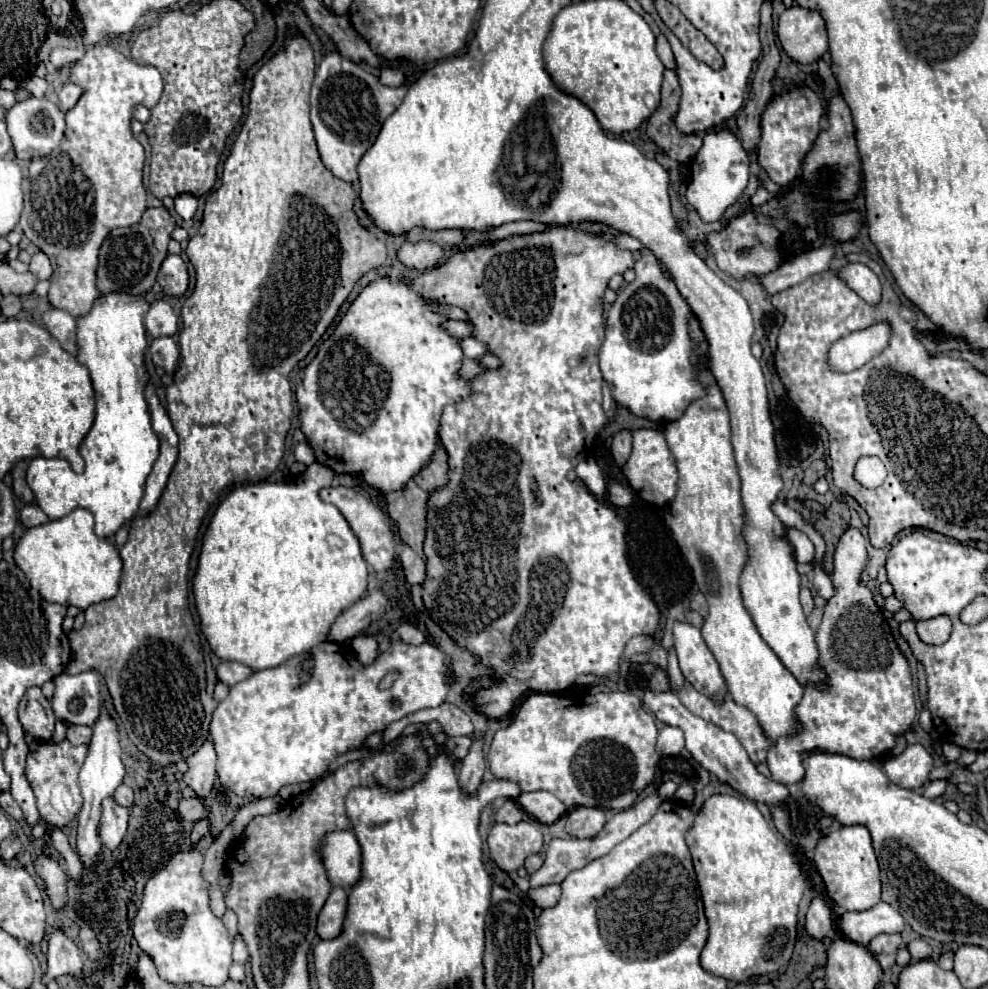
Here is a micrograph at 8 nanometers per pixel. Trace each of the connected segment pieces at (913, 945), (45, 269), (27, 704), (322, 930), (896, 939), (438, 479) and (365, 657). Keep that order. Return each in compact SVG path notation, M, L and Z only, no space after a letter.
M923 938L911 940L911 942L907 944L907 948L909 948L909 952L911 952L913 962L919 962L919 960L925 960L925 958L931 956L931 946L929 946Z
M35 252L29 262L29 272L35 274L35 278L39 278L39 280L47 280L53 272L49 258L43 252Z
M37 686L29 688L25 698L19 702L19 722L23 724L23 730L31 734L37 742L47 742L51 738L55 716L49 700L41 694Z
M333 888L317 920L317 934L323 940L337 938L343 932L343 922L347 914L347 892L343 888Z
M879 934L869 942L873 954L895 954L901 946L901 934Z
M437 442L437 450L433 452L431 460L427 462L427 466L421 468L419 474L415 474L413 480L415 480L423 490L431 492L431 490L443 488L443 484L447 484L447 470L449 470L449 466L447 466L447 452L445 452L445 448L441 448L441 444Z
M363 634L355 636L353 642L351 642L351 646L357 652L361 664L371 664L371 660L375 660L377 648L379 648L377 636L363 636Z

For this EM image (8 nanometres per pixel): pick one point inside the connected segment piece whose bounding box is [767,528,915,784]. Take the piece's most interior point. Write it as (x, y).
(869, 702)

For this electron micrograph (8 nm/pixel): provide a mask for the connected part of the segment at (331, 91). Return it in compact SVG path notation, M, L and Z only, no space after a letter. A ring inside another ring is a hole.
M329 52L317 66L311 90L311 124L319 148L319 156L327 170L345 182L357 182L357 162L375 142L383 120L401 104L408 86L383 86L377 76L365 72L359 64Z

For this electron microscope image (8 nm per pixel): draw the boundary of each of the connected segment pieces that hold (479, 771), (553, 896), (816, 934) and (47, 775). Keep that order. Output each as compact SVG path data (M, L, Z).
M475 740L467 758L463 758L461 772L459 772L459 786L461 786L463 794L475 794L479 784L481 784L481 778L485 772L485 760L483 760L483 752L481 752L481 744L483 744L481 740Z
M549 884L549 886L543 886L543 888L533 888L533 890L529 890L529 896L539 908L551 908L551 906L557 904L557 900L561 896L561 886Z
M815 896L805 916L805 930L809 936L823 940L831 932L831 928L833 928L831 908L827 906L827 902L821 896Z
M69 740L57 744L39 744L37 750L27 754L27 780L33 786L41 820L45 820L53 828L67 826L83 806L77 774L85 756L87 746L73 746Z

